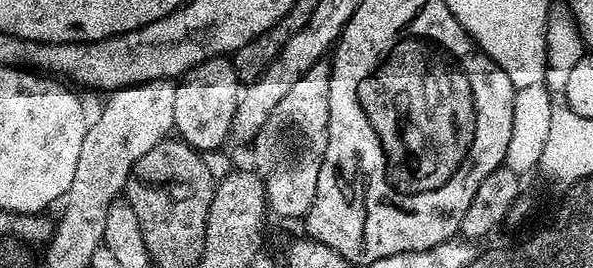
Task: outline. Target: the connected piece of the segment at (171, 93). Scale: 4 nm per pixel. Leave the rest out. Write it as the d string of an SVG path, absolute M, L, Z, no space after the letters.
M163 78L121 87L107 96L99 120L90 125L87 137L83 140L82 153L75 166L75 180L65 195L67 215L97 216L99 225L106 224L109 206L117 196L105 186L105 182L111 180L110 169L129 158L136 160L142 157L164 139L170 129L174 129L176 93L176 83Z

